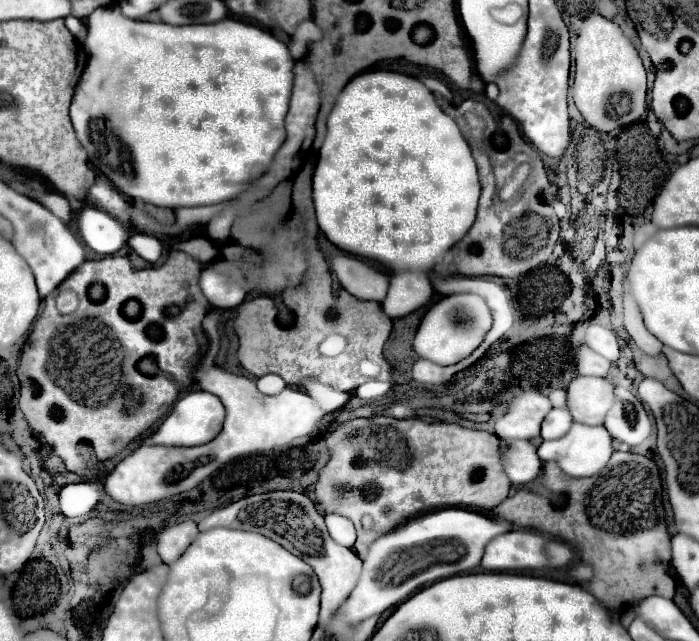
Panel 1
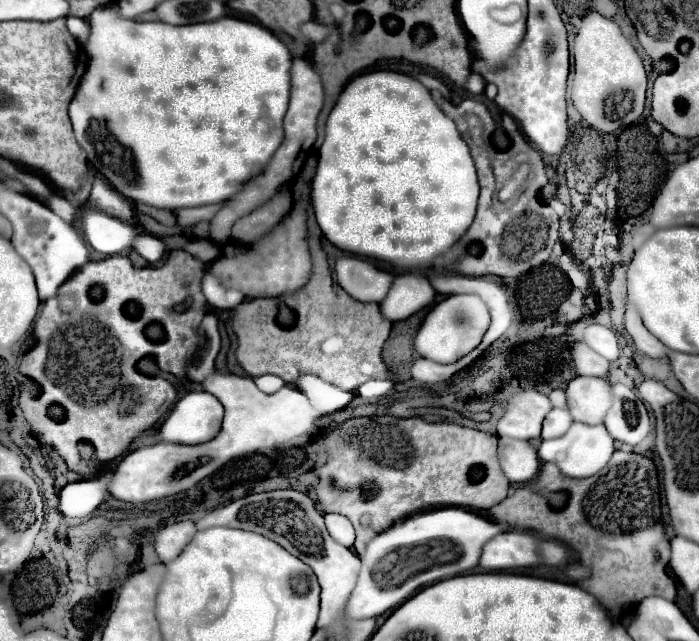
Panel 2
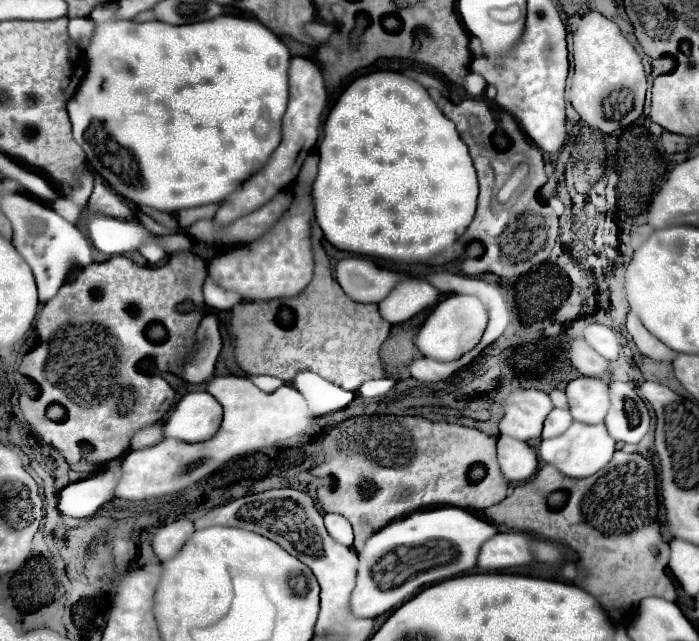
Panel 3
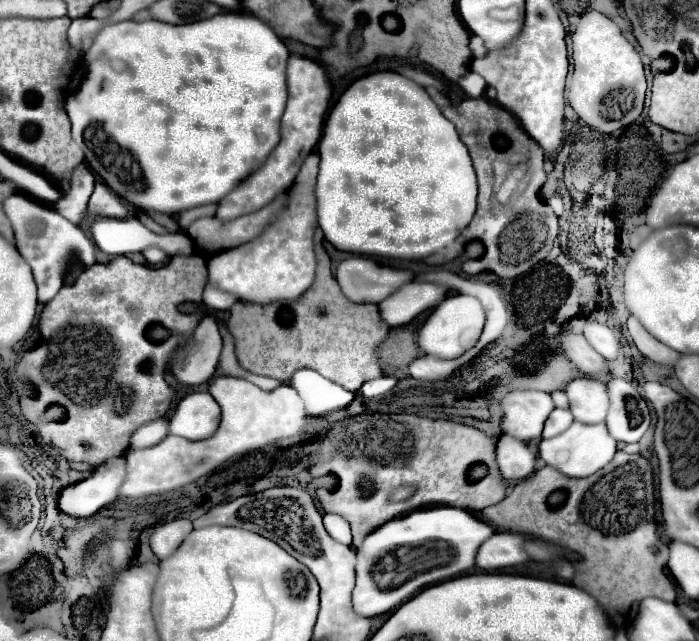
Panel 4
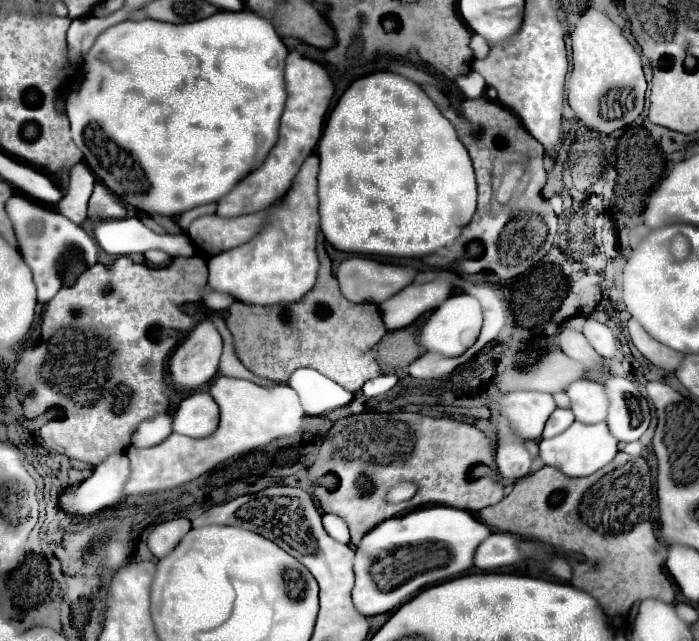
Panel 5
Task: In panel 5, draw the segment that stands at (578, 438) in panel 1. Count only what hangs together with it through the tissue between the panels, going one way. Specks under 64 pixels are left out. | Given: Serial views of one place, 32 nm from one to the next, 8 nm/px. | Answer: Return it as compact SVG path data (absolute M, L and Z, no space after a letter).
M574 422L562 434L540 442L540 458L544 460L544 464L558 468L566 476L580 478L580 476L590 476L596 470L604 468L616 456L616 452L618 452L616 446L618 446L618 440L608 432L608 426L604 422L592 424L592 426Z

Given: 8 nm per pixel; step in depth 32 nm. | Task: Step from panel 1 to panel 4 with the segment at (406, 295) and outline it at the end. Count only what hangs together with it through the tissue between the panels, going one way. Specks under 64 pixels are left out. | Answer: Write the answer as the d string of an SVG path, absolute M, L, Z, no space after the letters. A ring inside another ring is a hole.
M374 72L358 78L330 110L318 154L318 224L326 240L338 250L388 260L422 262L434 252L450 246L476 212L478 184L468 148L458 138L454 124L440 114L426 90L402 74ZM410 282L402 284L388 300L382 300L378 304L382 318L388 322L390 328L394 326L404 326L412 318L416 318L420 312L436 308L440 300L444 300L446 290L434 284L426 282Z

